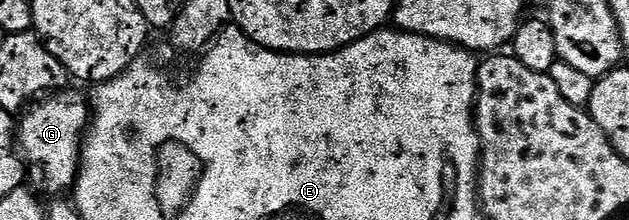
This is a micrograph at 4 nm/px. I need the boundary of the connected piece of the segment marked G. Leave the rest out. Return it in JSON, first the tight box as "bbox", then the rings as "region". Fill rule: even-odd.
{"bbox":[18,93,90,193],"region":[[[67,93],[37,100],[18,121],[18,149],[30,170],[30,181],[37,185],[37,190],[45,189],[48,193],[68,191],[75,186],[82,138],[90,124],[89,106],[80,102],[78,94]]]}

